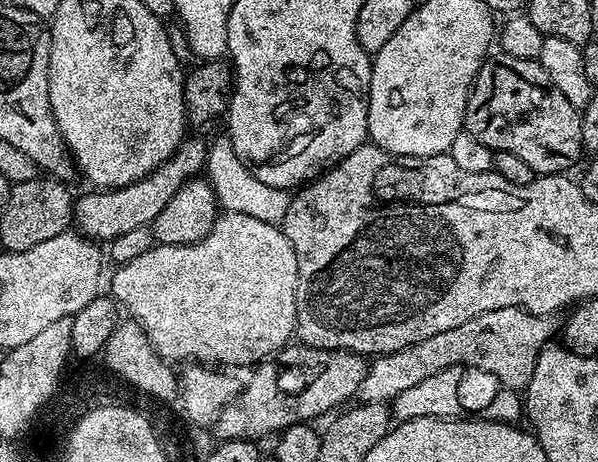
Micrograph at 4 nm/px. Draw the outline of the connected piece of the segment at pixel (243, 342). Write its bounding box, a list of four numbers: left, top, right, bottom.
[110,211,297,369]

